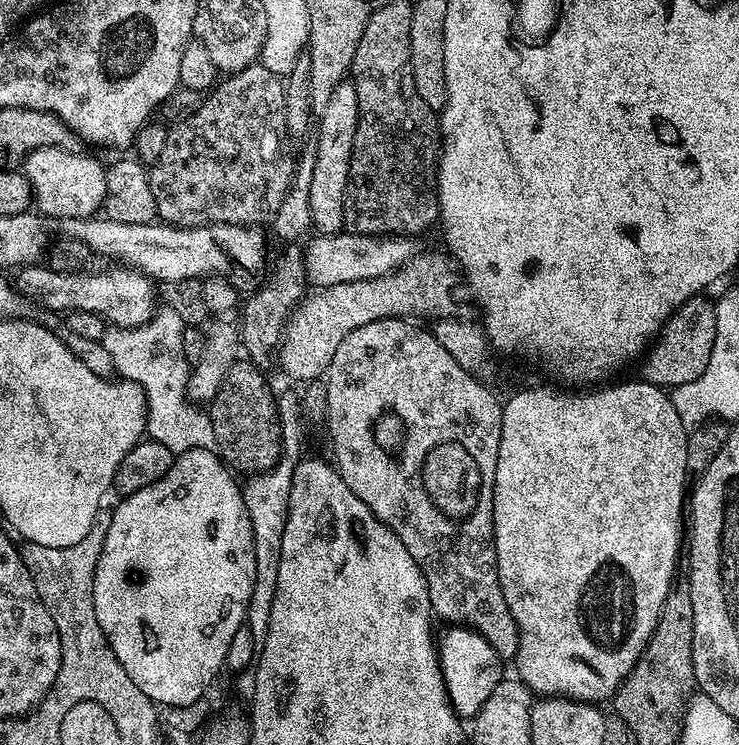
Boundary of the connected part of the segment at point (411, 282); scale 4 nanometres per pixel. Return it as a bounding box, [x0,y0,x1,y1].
[278,254,462,382]

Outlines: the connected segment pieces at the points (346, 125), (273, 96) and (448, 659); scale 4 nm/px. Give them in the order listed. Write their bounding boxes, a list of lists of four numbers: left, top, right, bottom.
[[310,78,358,234],[148,62,294,228],[438,626,505,718]]

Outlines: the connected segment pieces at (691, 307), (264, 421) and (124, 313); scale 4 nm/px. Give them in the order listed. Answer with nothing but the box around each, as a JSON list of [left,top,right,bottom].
[[639,295,716,390],[210,358,282,474],[14,266,157,328]]

